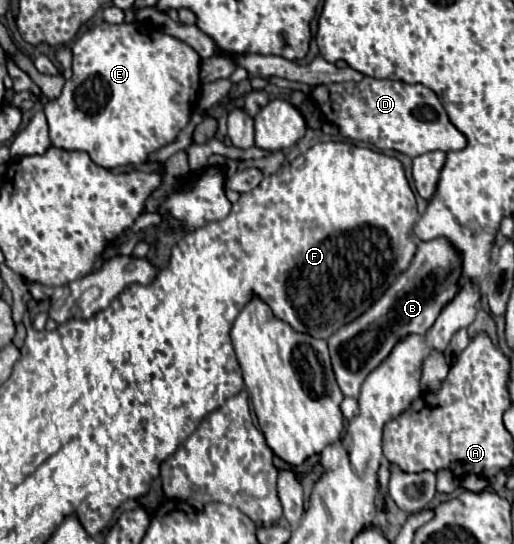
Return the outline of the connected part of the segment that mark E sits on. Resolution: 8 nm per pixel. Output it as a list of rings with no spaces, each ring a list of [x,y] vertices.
[[[108,24],[82,34],[72,46],[72,78],[64,84],[60,98],[44,106],[52,146],[84,150],[104,168],[140,164],[156,150],[172,144],[188,126],[194,102],[201,88],[200,56],[182,40],[142,24]]]

